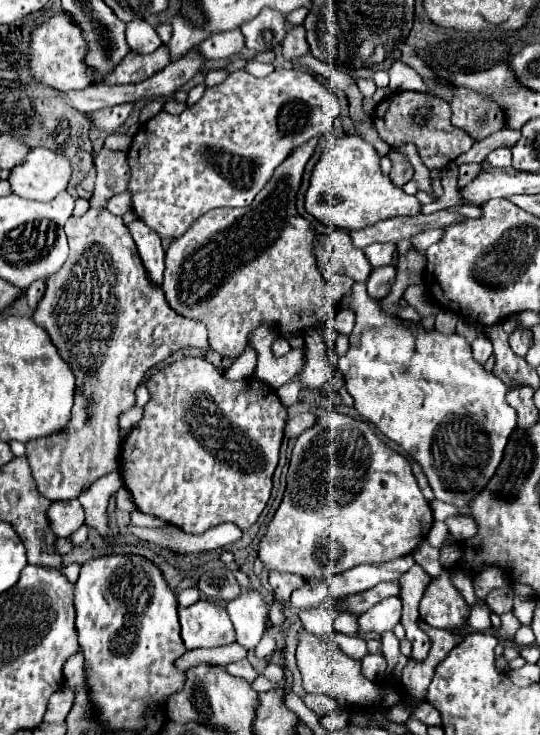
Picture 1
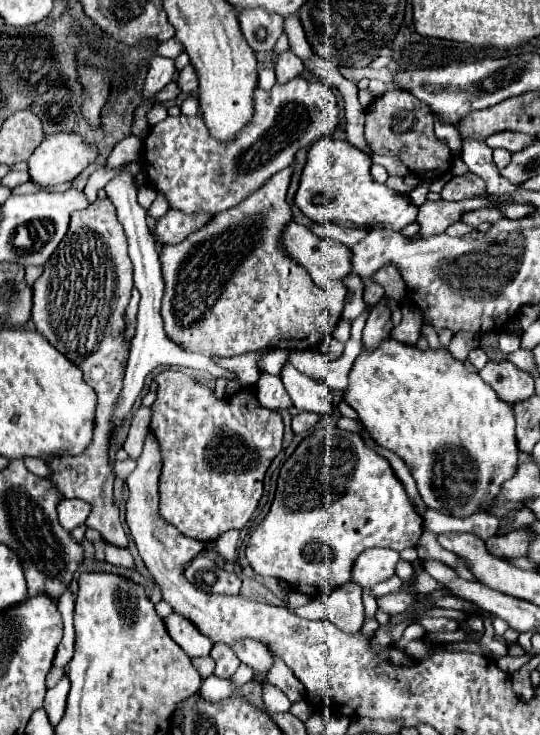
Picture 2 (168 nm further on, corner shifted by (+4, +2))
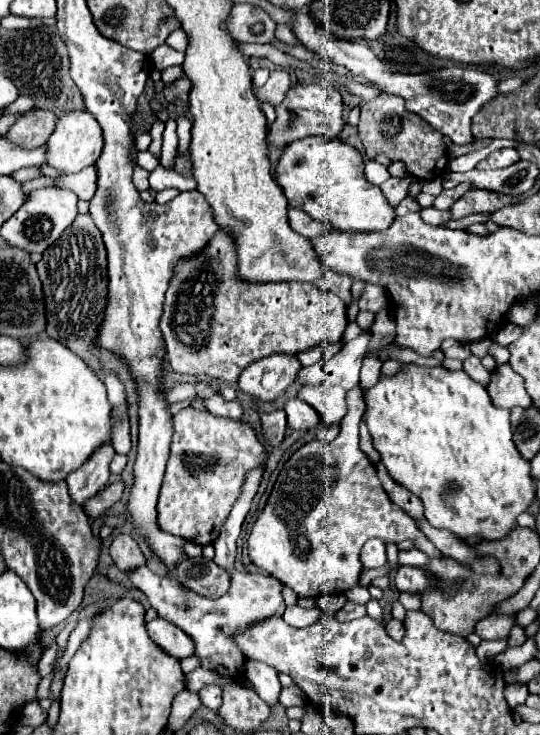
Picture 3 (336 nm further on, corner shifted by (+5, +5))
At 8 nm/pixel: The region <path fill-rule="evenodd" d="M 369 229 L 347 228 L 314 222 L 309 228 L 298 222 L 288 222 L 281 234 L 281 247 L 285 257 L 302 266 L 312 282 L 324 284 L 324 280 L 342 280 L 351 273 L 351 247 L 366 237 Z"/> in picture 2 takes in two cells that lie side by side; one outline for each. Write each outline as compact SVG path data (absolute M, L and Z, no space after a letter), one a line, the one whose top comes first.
M288 222L281 234L281 247L285 257L302 266L310 275L312 282L324 284L324 280L342 280L351 273L351 249L332 240L315 237L308 227L298 222Z
M314 222L314 224L309 227L309 230L315 237L344 244L344 246L349 249L351 249L355 243L364 239L369 232L369 229L347 228L337 226L337 224L322 224L322 222L320 222L320 224Z

